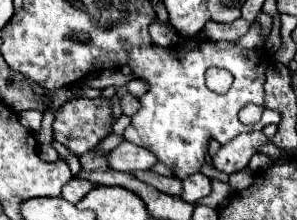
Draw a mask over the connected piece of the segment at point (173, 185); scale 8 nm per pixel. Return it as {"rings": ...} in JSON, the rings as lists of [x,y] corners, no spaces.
{"rings":[[[134,171],[132,175],[136,175],[140,181],[156,187],[158,191],[162,193],[168,193],[172,197],[180,197],[182,195],[182,181],[176,179],[176,177],[160,177],[160,175],[154,175],[152,171]]]}

